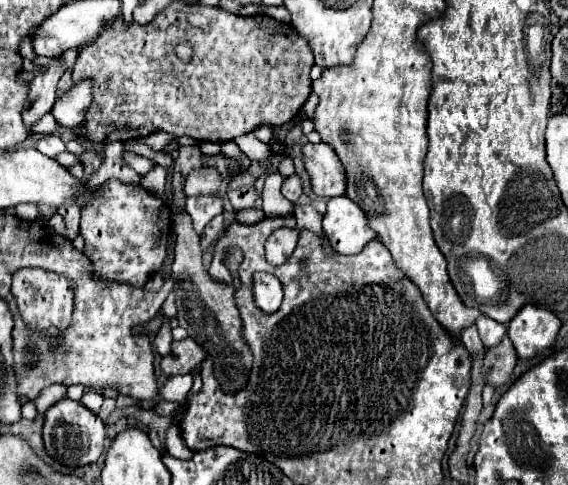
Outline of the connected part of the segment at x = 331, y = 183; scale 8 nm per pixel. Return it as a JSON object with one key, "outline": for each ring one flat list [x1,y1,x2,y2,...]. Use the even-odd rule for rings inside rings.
{"outline":[[305,143,301,153,303,165,311,179,311,189,317,197,331,199,345,195,345,169,327,143]]}

